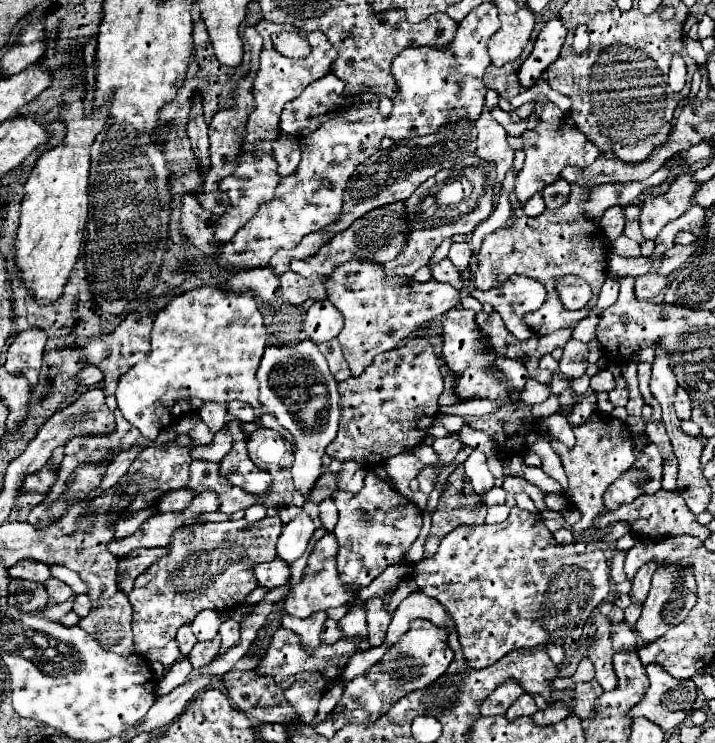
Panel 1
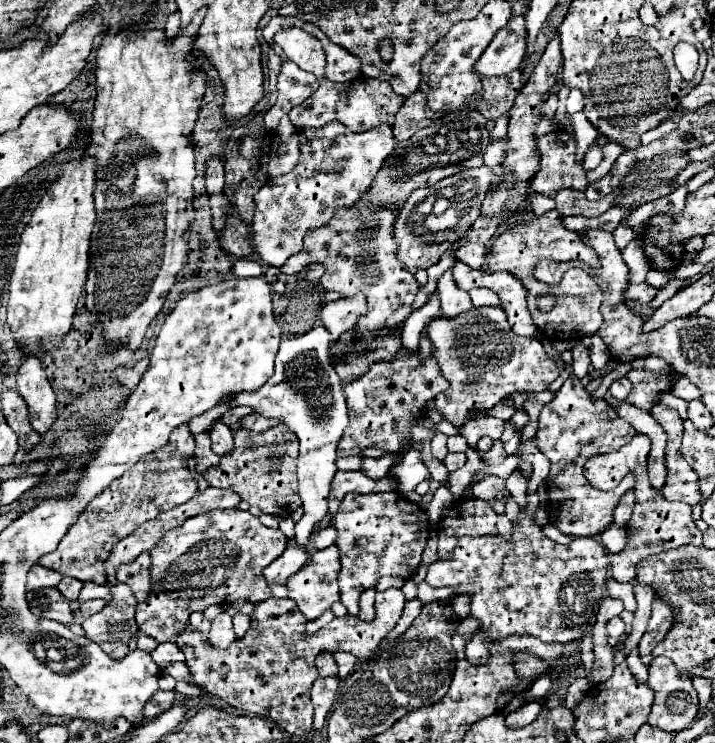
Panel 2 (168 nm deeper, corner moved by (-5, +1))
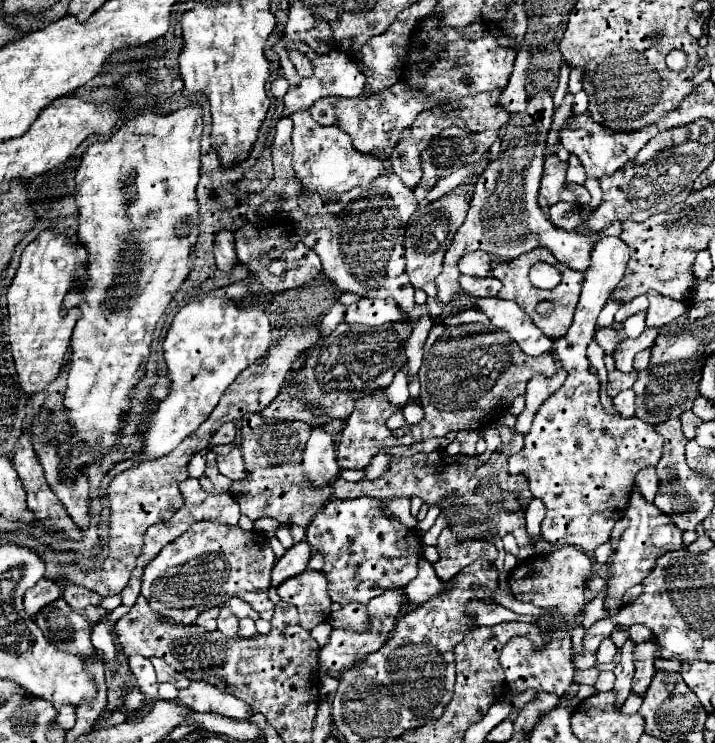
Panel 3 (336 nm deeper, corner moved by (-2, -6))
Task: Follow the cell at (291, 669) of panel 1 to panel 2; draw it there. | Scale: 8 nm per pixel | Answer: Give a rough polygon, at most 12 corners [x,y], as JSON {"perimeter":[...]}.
{"perimeter":[[399,492],[347,494],[337,530],[341,602],[383,576],[413,578],[427,512]]}

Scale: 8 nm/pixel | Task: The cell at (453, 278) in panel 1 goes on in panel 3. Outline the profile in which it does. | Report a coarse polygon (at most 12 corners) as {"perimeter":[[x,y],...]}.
{"perimeter":[[460,275],[460,287],[470,297],[498,297],[496,277]]}

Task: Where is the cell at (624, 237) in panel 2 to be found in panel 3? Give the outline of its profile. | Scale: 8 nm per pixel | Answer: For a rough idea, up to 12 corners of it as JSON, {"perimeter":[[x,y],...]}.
{"perimeter":[[602,237],[564,385],[508,459],[546,505],[542,539],[592,553],[664,437],[604,413],[586,347],[630,249]]}

